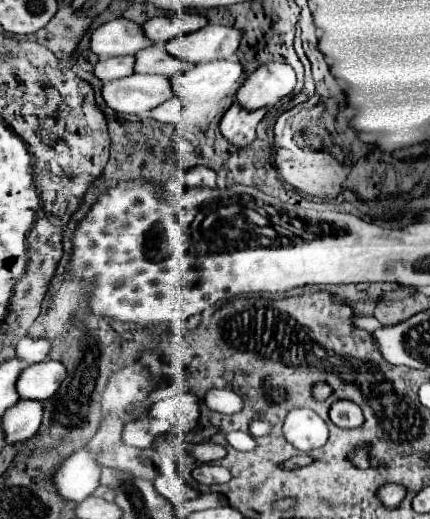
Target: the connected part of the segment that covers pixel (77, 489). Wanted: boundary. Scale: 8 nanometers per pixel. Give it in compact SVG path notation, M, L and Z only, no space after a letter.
M88 448L74 452L56 472L54 484L58 494L69 501L80 503L89 497L100 484L102 466L96 462Z

